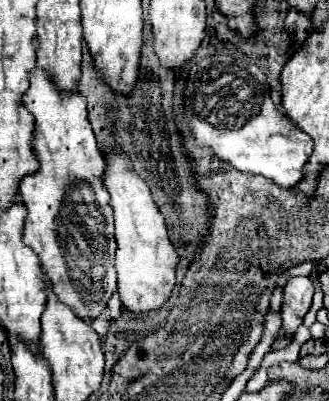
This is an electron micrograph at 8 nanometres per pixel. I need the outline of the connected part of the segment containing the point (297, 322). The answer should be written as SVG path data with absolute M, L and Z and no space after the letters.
M291 278L285 286L283 304L281 304L281 318L285 336L291 338L295 330L303 324L303 316L311 308L313 298L313 284L309 278Z

